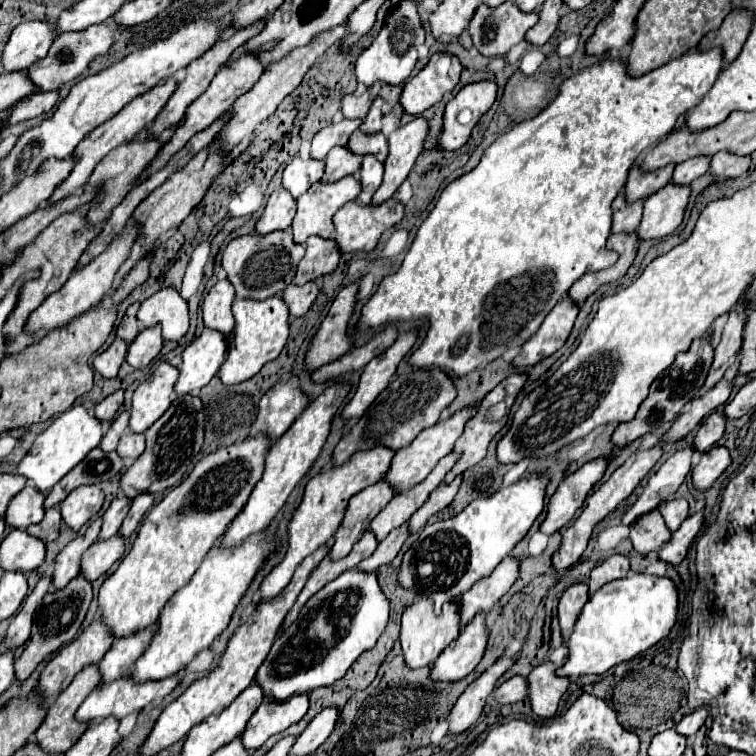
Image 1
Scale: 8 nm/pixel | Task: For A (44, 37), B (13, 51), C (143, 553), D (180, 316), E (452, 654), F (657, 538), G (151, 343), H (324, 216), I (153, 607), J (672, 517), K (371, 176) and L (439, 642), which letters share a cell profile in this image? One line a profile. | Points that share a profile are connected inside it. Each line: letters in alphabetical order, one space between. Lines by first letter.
A B
C I
D
E
F
G
H
J
K
L

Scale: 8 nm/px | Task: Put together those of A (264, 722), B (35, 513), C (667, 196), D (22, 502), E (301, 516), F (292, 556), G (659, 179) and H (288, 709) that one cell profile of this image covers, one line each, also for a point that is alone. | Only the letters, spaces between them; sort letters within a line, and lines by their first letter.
A H
B D
C
E F
G

